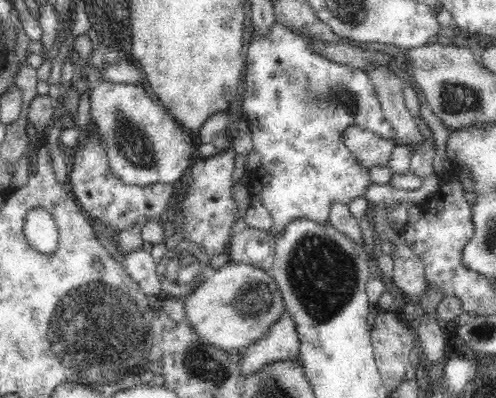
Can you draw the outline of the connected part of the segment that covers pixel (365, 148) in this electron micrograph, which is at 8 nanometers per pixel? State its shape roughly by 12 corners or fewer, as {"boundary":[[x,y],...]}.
{"boundary":[[354,126],[343,134],[352,156],[366,167],[386,166],[392,138]]}

